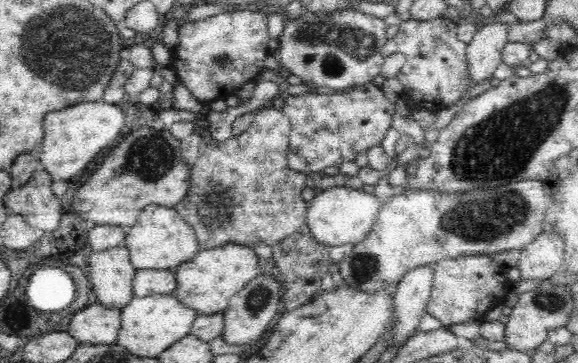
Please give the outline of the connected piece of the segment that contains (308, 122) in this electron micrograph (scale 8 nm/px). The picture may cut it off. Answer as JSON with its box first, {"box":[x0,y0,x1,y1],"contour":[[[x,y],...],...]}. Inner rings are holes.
{"box":[282,82,395,177],"contour":[[[369,82],[367,85],[350,89],[346,93],[289,96],[285,99],[282,111],[291,122],[288,164],[295,171],[317,177],[317,173],[326,171],[327,167],[339,167],[344,162],[354,162],[360,153],[367,153],[370,148],[382,145],[385,136],[392,130],[395,105],[390,103],[381,88]]]}

